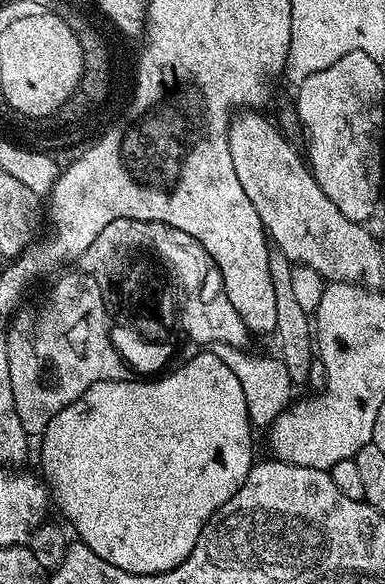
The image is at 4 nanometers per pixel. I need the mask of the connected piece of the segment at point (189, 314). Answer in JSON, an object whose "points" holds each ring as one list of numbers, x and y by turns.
{"points":[[158,224,154,234,157,238,156,247,162,251,170,273,169,282,176,292,176,321,185,335,196,343,204,343,200,345,206,347,225,343,231,347,247,348,250,338,248,327,226,295,225,283,221,281,217,263,206,253,206,249,200,249,192,239,166,225]]}

